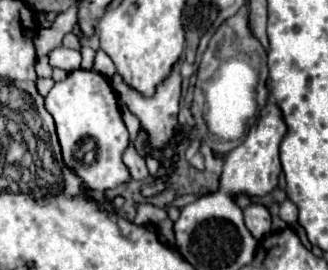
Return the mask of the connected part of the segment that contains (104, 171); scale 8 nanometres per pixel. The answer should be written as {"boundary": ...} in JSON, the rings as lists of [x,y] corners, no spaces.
{"boundary":[[[86,69],[70,71],[64,81],[52,87],[44,101],[56,121],[64,161],[84,179],[88,189],[108,191],[130,181],[128,167],[122,163],[122,153],[130,145],[130,133],[108,77]]]}

